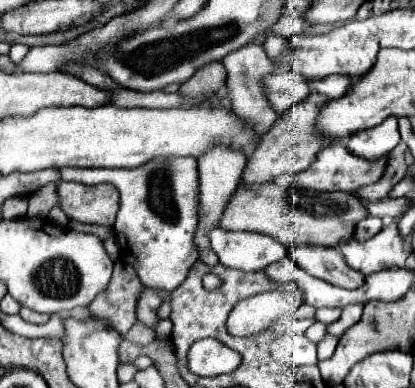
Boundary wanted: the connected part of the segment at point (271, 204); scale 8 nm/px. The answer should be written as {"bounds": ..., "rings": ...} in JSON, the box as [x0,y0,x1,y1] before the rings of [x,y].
{"bounds":[219,182,367,246],"rings":[[[241,182],[241,186],[237,186],[235,196],[227,202],[223,216],[219,218],[219,228],[261,232],[275,240],[291,238],[279,240],[285,246],[303,242],[317,246],[337,246],[339,240],[347,240],[353,236],[357,222],[363,218],[367,218],[363,200],[345,192],[317,192],[301,188],[299,184],[283,188],[275,182],[265,182],[259,186]]]}

